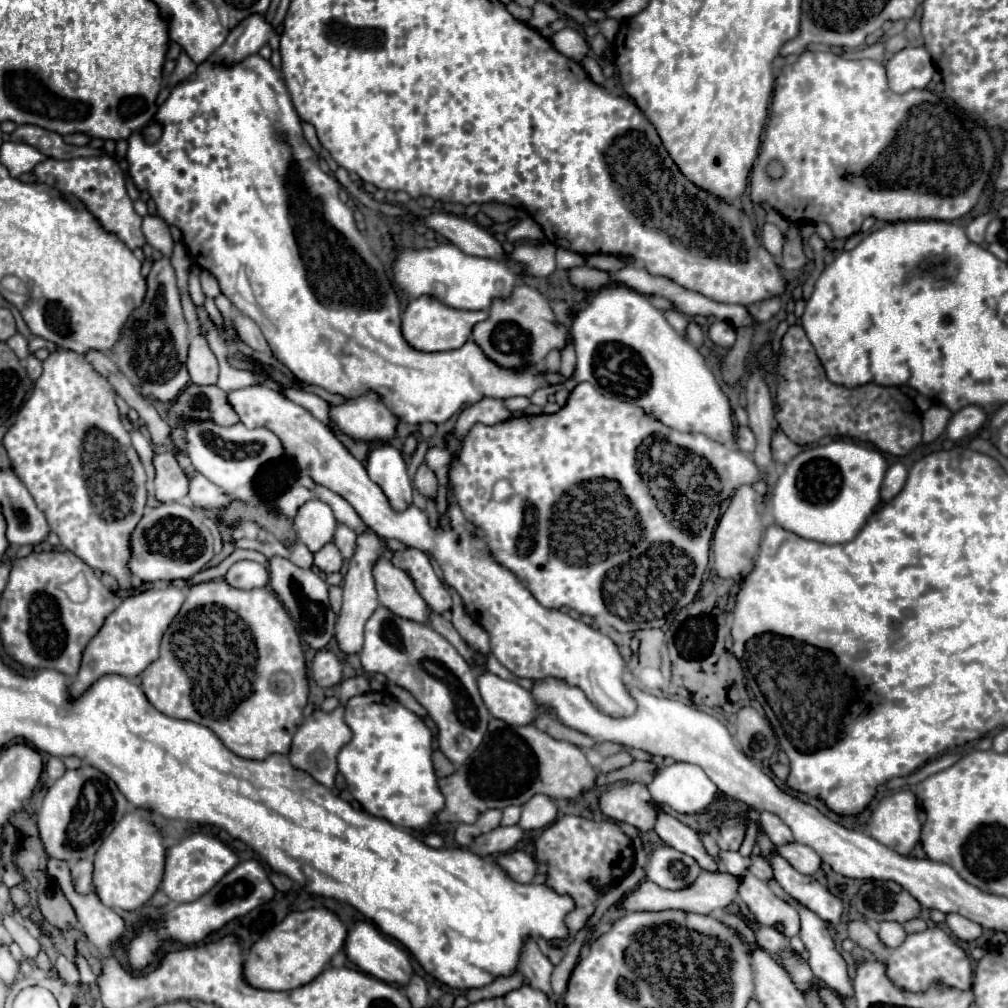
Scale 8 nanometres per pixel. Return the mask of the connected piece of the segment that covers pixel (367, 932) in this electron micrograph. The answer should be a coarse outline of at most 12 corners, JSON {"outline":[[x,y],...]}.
{"outline":[[357,922],[345,938],[361,972],[407,984],[411,958],[373,922]]}

